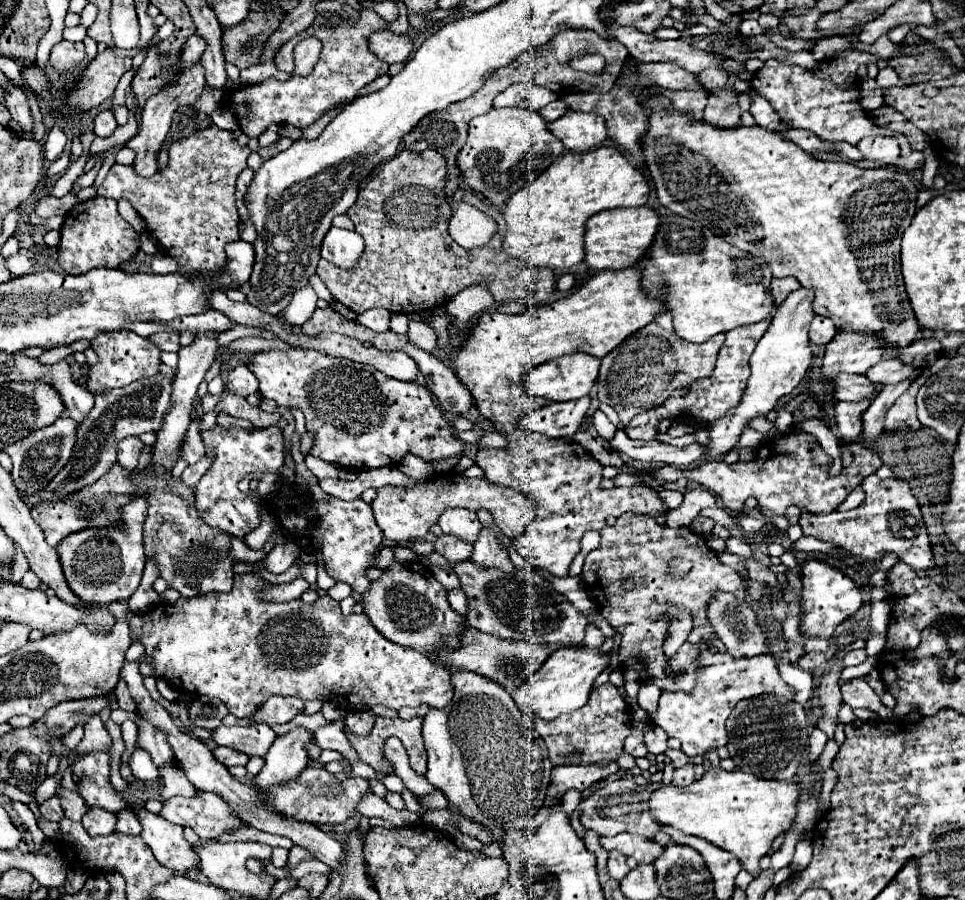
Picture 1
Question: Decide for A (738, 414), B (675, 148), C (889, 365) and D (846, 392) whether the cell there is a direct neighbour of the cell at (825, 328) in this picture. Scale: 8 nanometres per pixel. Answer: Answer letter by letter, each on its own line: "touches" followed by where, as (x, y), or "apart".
A: touches (808, 332)
B: touches (831, 318)
C: apart
D: apart

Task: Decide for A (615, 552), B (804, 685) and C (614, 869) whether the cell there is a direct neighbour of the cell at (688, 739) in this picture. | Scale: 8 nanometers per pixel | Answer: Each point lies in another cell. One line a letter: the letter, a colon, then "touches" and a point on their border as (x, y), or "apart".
A: touches (697, 675)
B: touches (781, 675)
C: apart

